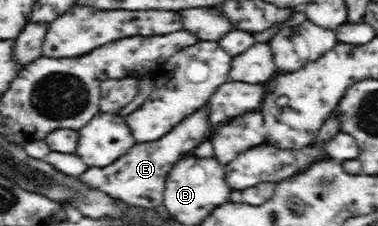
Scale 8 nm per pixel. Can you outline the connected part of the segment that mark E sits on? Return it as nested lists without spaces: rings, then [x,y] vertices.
[[[204,104],[204,108],[194,111],[194,114],[180,120],[180,124],[177,124],[176,128],[172,128],[172,132],[168,132],[160,140],[132,146],[126,156],[118,158],[118,162],[104,166],[104,168],[88,168],[78,178],[84,184],[88,184],[90,188],[102,190],[108,196],[112,196],[115,200],[121,200],[128,206],[144,209],[159,207],[163,204],[166,176],[173,170],[172,166],[189,156],[196,147],[209,139],[212,128],[208,124],[209,118],[208,120],[206,118],[207,105]]]

